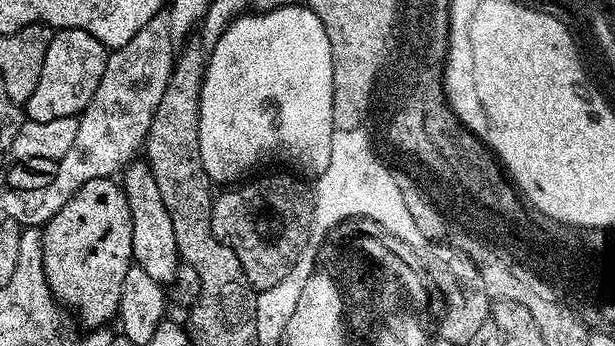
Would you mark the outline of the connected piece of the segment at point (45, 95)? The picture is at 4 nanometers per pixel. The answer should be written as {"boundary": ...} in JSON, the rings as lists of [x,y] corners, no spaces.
{"boundary":[[[62,27],[47,45],[47,58],[43,61],[43,74],[35,93],[23,105],[29,119],[35,121],[56,121],[59,117],[80,116],[85,107],[95,97],[99,81],[103,77],[107,49],[91,33],[83,29]]]}

